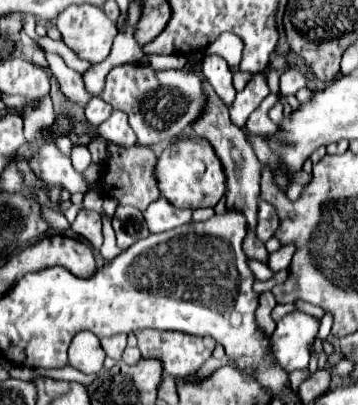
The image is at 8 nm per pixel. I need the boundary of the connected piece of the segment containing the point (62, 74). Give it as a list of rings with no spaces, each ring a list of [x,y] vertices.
[[[47,53],[47,63],[49,63],[49,69],[53,71],[53,75],[57,77],[59,85],[61,85],[61,91],[65,93],[65,97],[73,103],[79,103],[79,105],[87,105],[87,101],[91,99],[91,95],[85,91],[83,87],[83,79],[77,71],[69,69],[65,65],[65,61],[55,55],[55,53]]]

